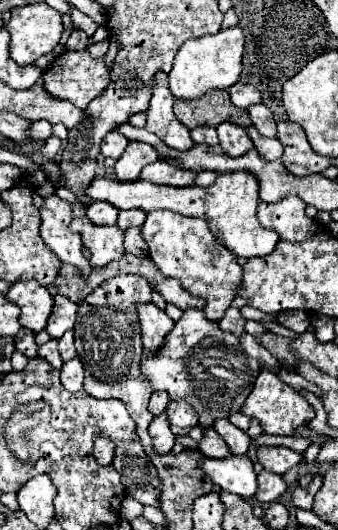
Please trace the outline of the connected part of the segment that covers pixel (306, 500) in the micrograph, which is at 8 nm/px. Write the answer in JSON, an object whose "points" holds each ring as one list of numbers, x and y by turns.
{"points":[[316,474,316,476,312,478,310,486,306,486,306,488,298,486,298,488,294,488,294,492,292,492,292,504,294,504,296,508,306,508,306,510,310,510,310,508,312,508,312,498,314,498,316,490,320,488,320,484,322,484,322,476]]}

